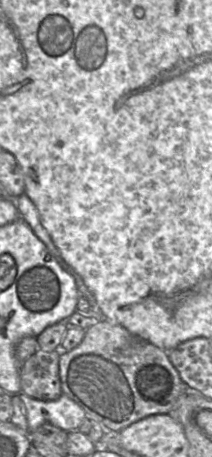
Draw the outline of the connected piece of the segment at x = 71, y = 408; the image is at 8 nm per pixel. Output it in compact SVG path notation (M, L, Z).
M66 394L52 401L40 401L27 396L19 395L24 406L28 423L28 435L44 423L50 423L66 432L78 430L86 413L76 402Z

